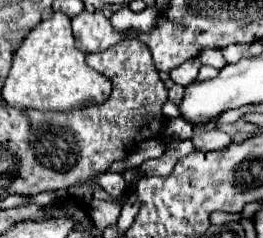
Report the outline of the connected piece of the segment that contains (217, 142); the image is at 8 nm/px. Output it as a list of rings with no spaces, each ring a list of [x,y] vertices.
[[[210,129],[210,131],[194,131],[192,143],[196,151],[206,153],[206,151],[216,151],[216,149],[222,149],[224,145],[230,145],[232,139],[220,129]]]

